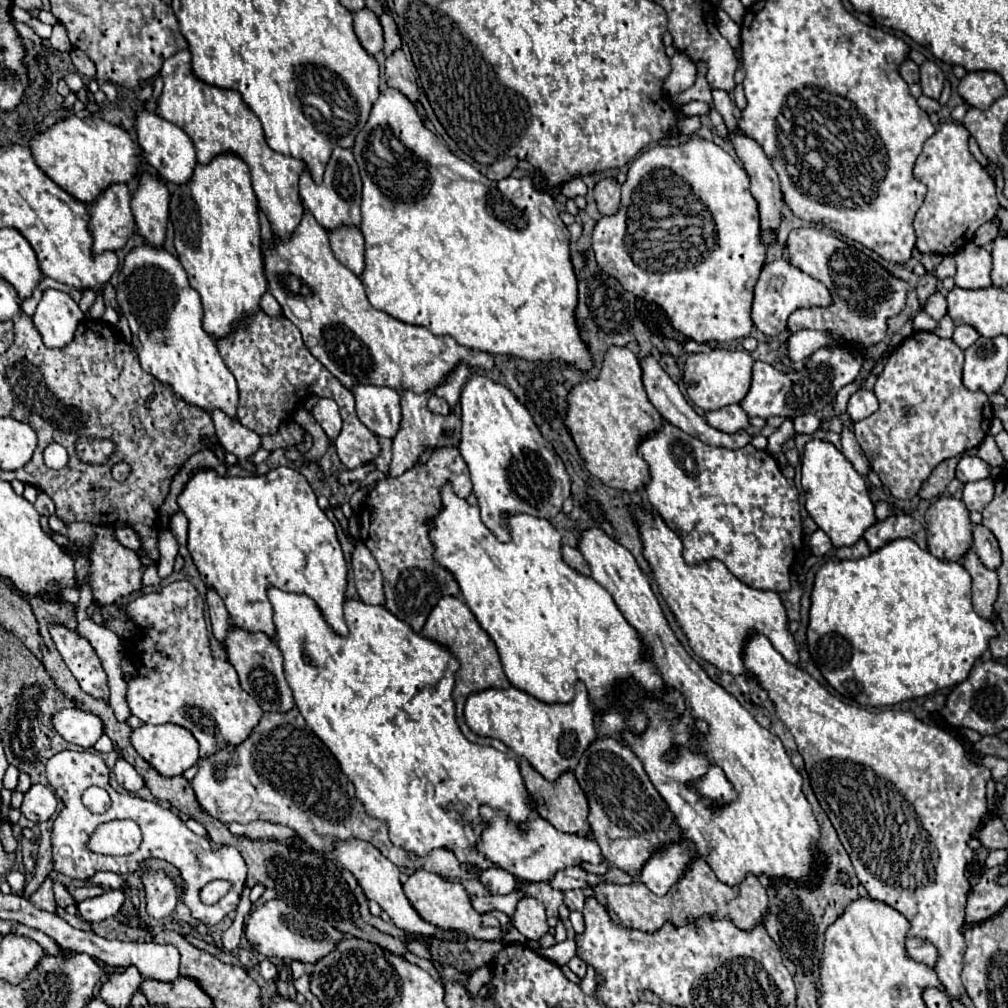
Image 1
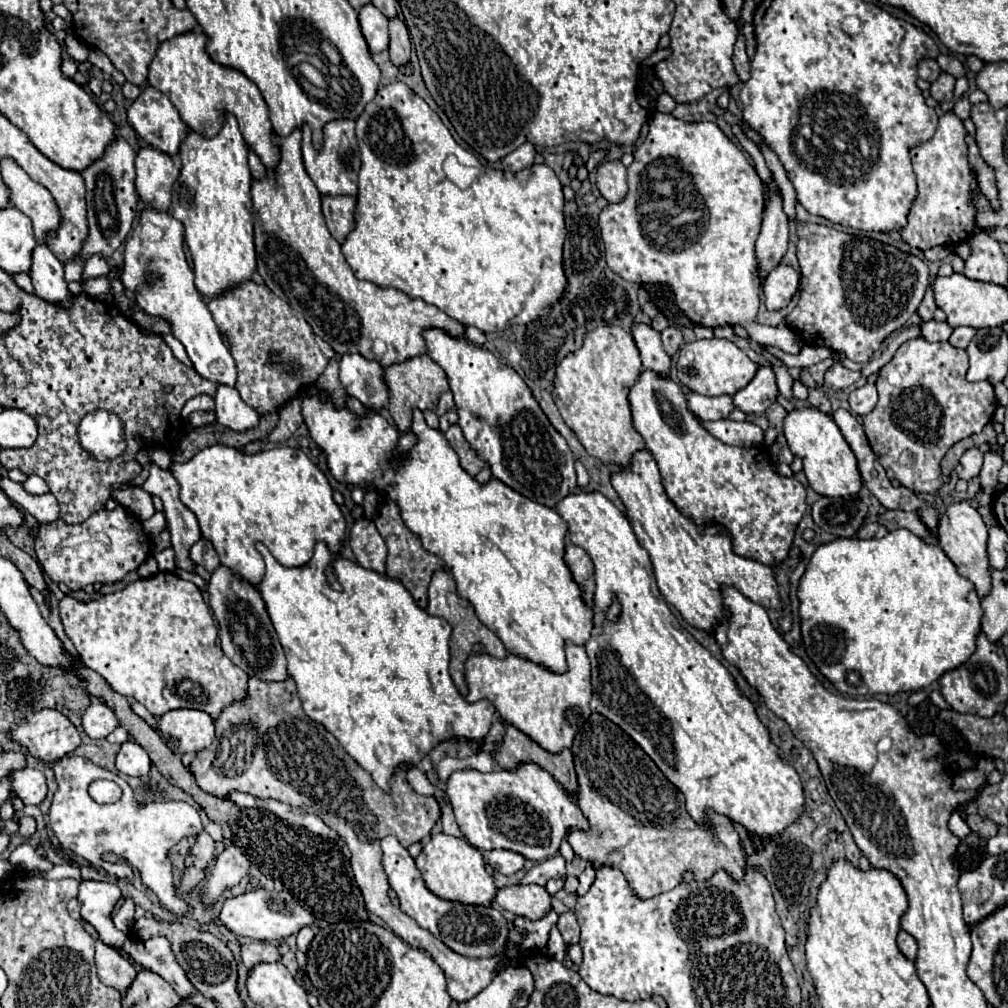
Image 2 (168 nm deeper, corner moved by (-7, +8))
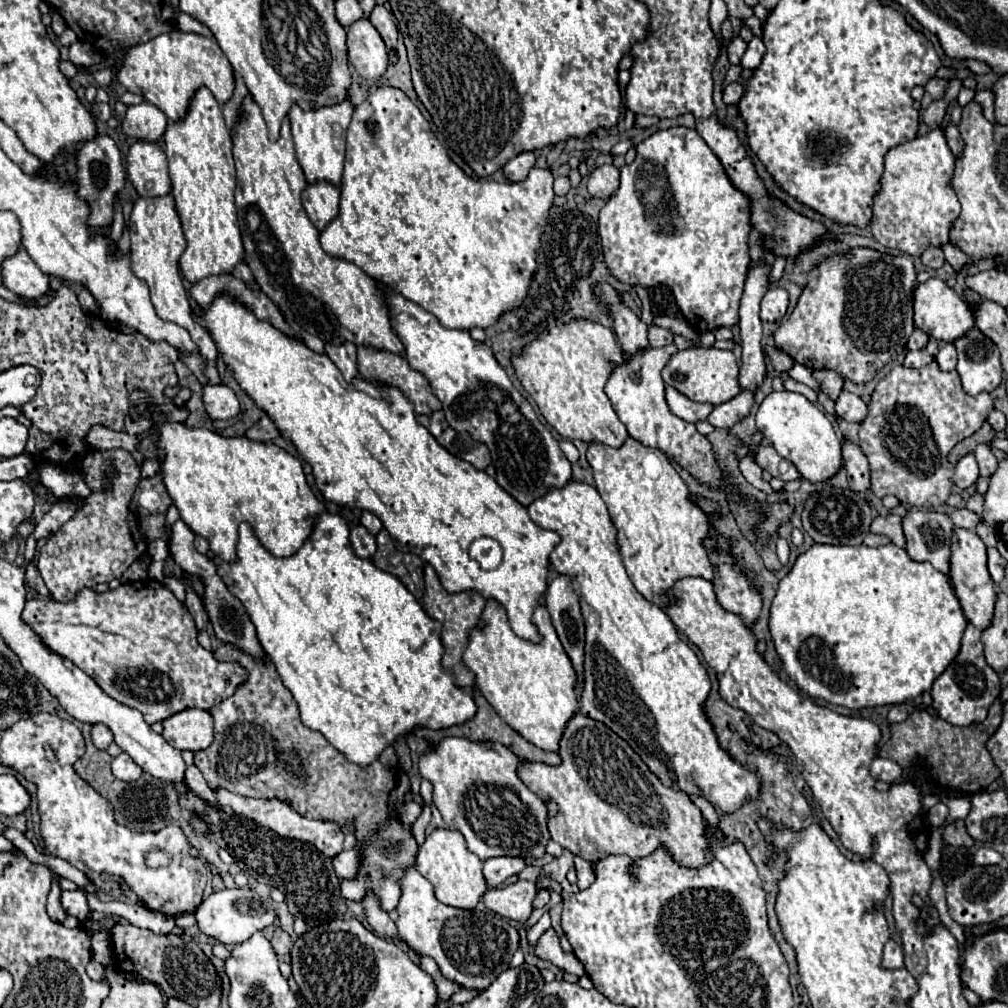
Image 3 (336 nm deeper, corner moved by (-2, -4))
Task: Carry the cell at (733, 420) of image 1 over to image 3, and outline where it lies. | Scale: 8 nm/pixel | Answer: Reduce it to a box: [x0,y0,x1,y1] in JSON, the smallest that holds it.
[665,386,713,424]

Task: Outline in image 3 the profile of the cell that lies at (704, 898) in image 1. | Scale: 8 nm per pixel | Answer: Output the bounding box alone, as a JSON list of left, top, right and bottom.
[519,714,713,874]

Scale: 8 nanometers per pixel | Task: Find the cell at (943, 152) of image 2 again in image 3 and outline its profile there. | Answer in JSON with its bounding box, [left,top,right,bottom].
[871,128,961,260]

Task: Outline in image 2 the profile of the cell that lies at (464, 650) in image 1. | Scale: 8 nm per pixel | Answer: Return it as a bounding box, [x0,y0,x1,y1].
[426,570,506,696]

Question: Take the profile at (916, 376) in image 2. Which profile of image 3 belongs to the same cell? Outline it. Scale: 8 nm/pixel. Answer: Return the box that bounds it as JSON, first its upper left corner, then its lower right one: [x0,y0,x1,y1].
[859,360,993,506]

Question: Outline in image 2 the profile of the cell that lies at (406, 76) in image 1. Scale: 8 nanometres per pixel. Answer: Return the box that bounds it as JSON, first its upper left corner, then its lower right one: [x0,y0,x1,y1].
[388,16,410,66]

